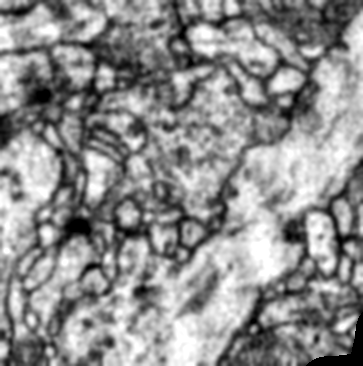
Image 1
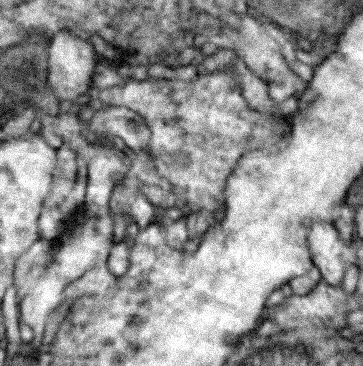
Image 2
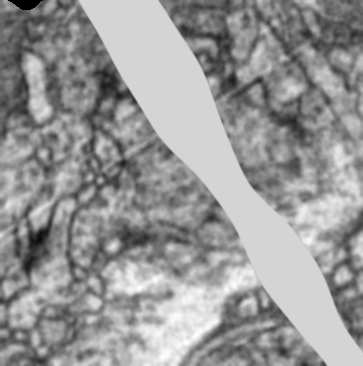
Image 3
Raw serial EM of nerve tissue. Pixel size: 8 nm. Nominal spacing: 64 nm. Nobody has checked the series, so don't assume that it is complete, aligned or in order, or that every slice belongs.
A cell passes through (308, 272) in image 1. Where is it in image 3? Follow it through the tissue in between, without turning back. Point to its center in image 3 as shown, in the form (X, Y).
(328, 264)

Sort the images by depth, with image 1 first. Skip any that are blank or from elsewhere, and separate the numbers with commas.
1, 2, 3

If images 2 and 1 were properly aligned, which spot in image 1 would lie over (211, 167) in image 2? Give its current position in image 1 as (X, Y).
(211, 166)

